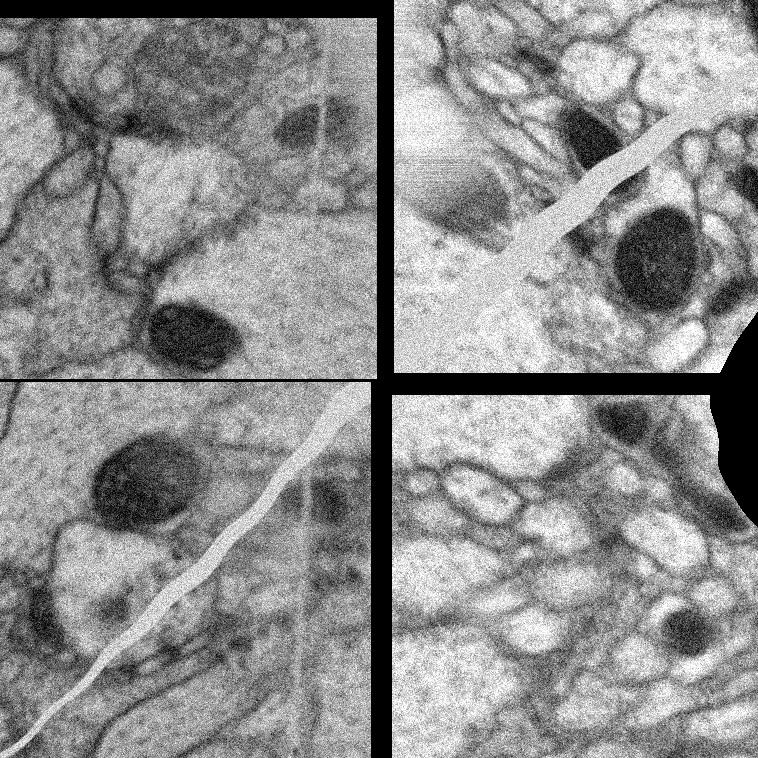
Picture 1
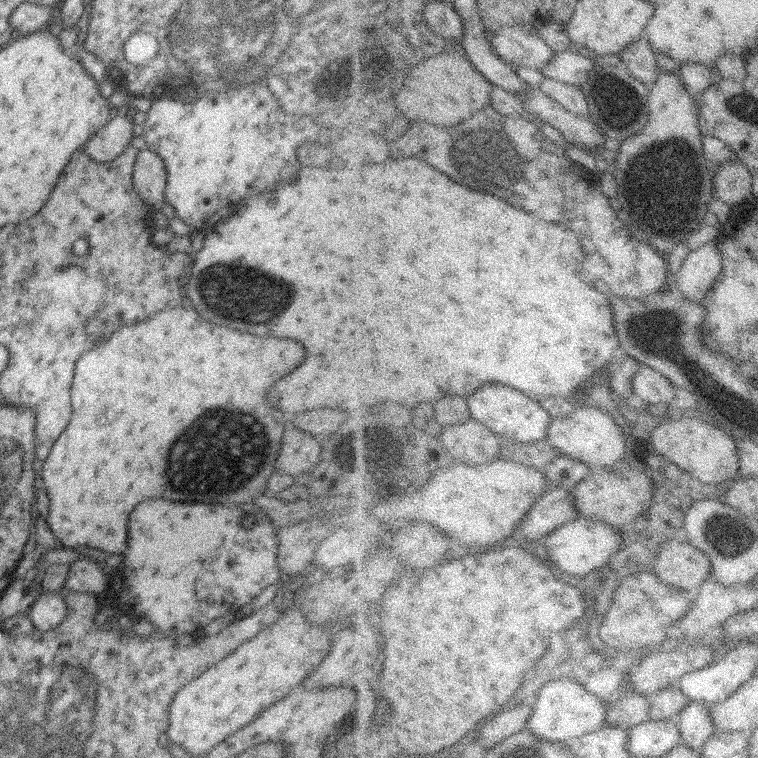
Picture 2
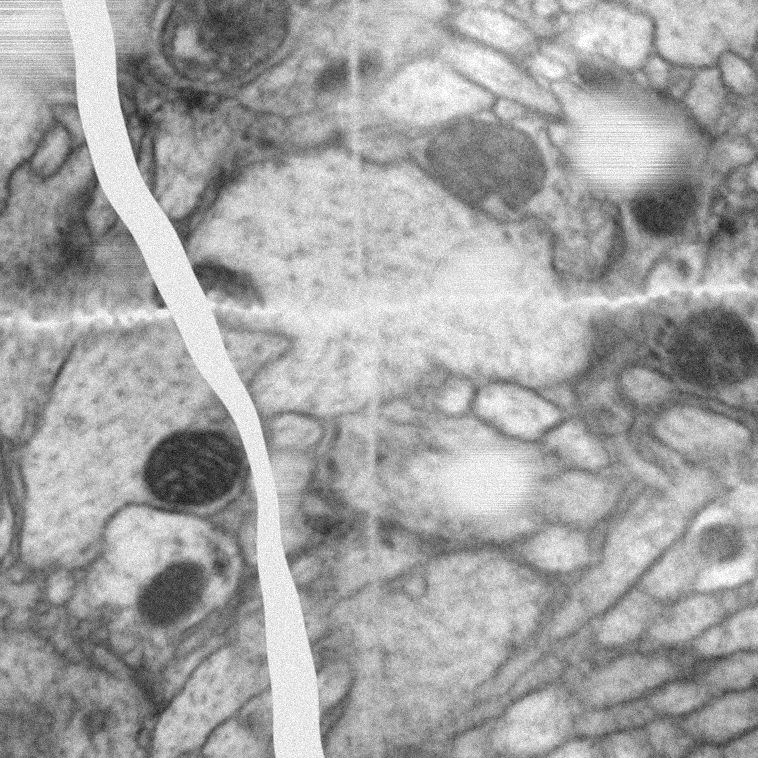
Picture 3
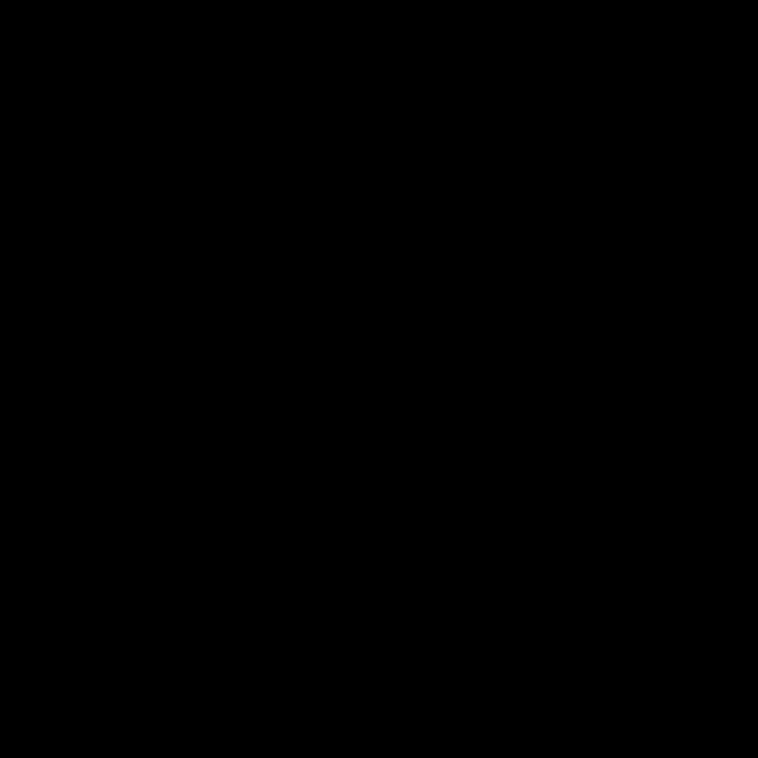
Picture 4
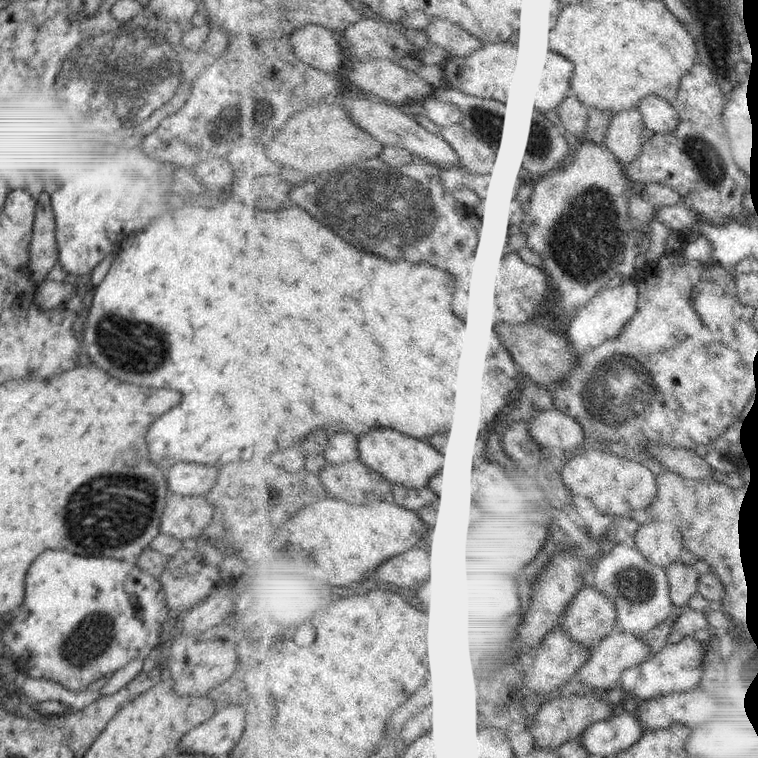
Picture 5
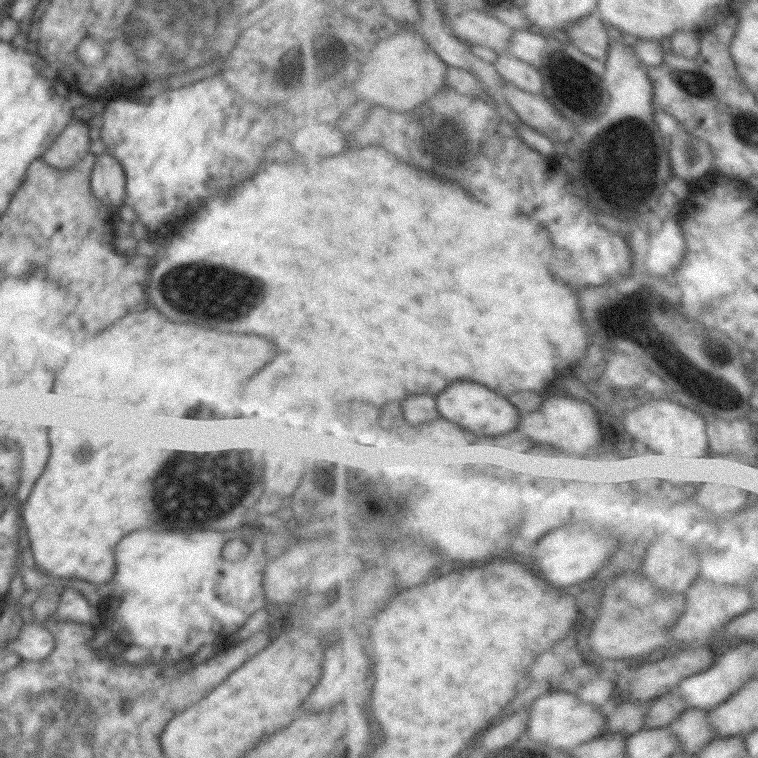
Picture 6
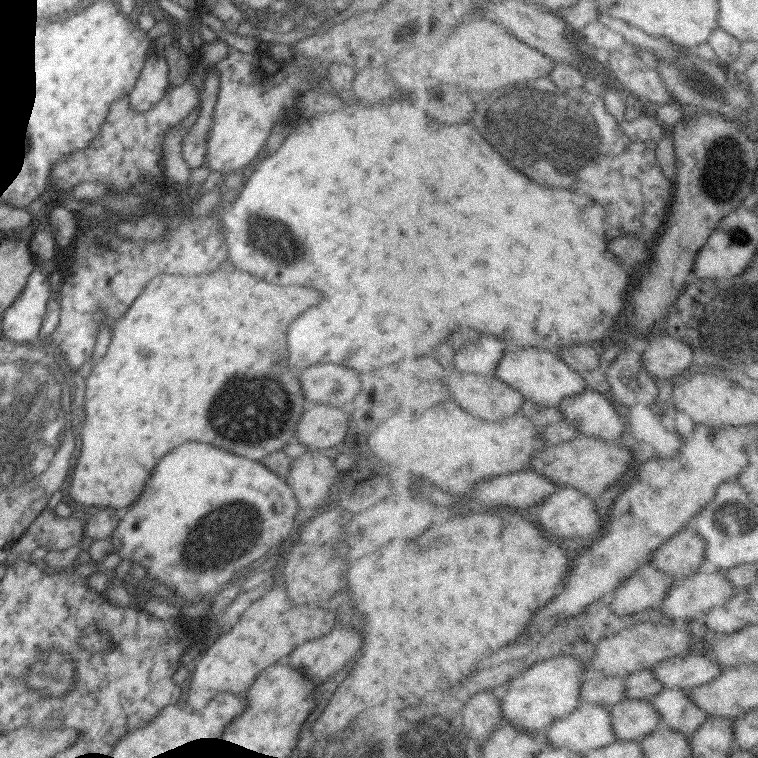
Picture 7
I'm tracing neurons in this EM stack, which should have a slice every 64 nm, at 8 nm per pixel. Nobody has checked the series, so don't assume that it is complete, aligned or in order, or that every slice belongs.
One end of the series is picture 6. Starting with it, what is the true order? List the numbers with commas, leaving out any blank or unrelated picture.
6, 2, 1, 5, 3, 7

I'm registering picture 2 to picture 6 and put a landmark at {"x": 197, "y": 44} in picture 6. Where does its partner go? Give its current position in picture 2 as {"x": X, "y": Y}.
{"x": 245, "y": 48}

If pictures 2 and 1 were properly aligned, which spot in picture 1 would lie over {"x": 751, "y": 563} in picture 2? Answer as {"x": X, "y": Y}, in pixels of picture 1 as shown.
{"x": 716, "y": 661}

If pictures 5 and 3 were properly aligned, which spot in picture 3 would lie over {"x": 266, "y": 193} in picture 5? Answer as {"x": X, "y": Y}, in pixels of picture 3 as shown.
{"x": 375, "y": 145}

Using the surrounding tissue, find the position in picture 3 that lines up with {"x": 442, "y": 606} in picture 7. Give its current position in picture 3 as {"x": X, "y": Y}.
{"x": 420, "y": 647}

